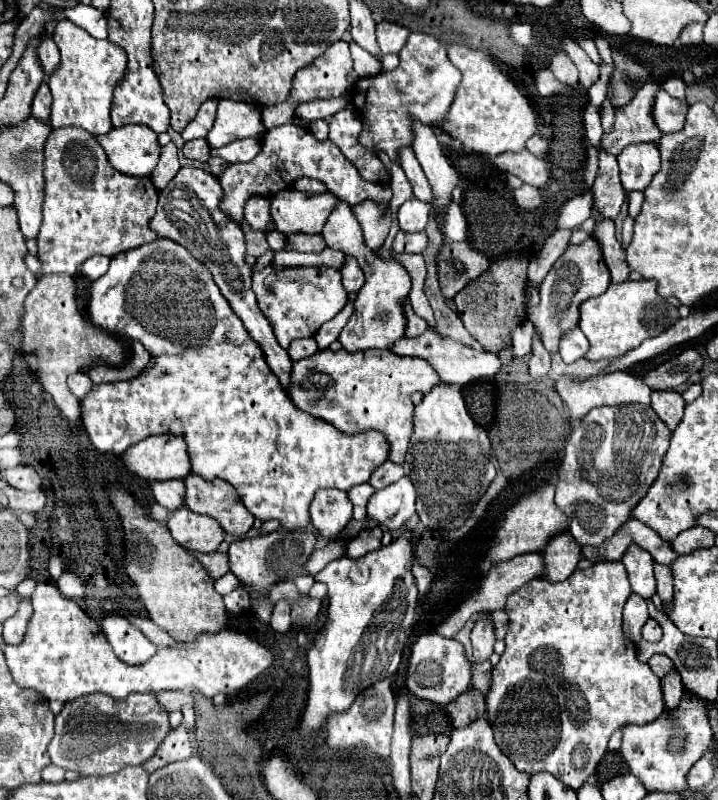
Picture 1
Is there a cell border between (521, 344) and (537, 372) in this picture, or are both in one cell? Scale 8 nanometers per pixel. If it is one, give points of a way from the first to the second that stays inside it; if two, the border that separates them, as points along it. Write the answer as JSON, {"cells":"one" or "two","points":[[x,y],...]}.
{"cells":"two","points":[[528,357],[531,353],[532,337],[535,330]]}

